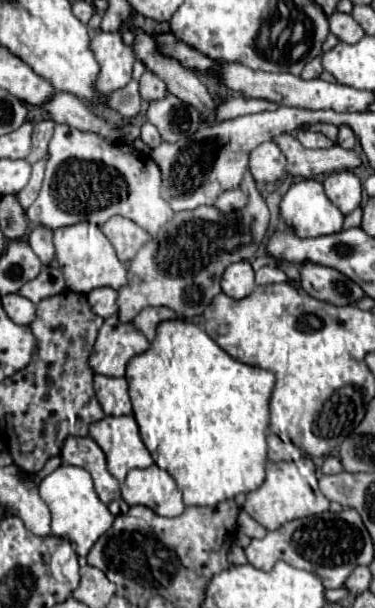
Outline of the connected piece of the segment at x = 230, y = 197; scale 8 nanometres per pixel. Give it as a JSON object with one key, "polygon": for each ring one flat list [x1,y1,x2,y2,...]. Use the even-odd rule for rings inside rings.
{"polygon":[[230,189,222,193,216,201,216,209,222,213,230,213,234,209,242,209,246,205,246,195,240,189]]}

